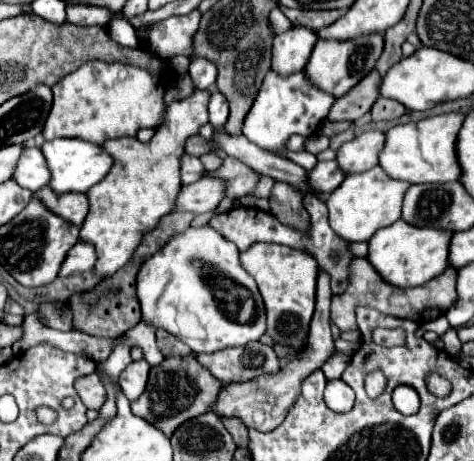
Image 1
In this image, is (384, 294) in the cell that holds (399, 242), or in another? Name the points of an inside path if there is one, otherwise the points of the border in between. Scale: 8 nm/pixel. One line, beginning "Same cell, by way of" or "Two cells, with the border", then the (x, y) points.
Two cells, with the border (367, 258), (369, 263), (376, 269), (376, 272), (381, 274), (382, 280), (385, 280), (386, 284), (394, 286), (394, 288), (418, 287), (430, 280)

